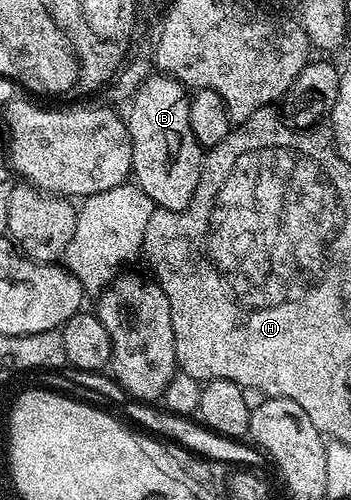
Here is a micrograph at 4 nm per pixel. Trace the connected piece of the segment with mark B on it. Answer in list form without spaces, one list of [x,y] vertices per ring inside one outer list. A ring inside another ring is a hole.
[[[150,75],[137,92],[132,94],[133,106],[127,112],[127,124],[133,148],[132,176],[138,189],[142,189],[159,209],[169,209],[173,213],[183,211],[195,195],[195,187],[201,178],[203,146],[195,139],[189,126],[189,102],[186,86],[173,77]]]

